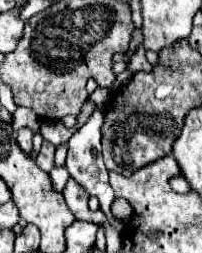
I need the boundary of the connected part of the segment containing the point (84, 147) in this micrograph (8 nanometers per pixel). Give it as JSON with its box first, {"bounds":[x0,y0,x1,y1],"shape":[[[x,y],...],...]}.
{"bounds":[67,106,124,231],"shape":[[[99,106],[93,116],[89,118],[89,122],[85,126],[81,126],[67,142],[67,170],[69,174],[95,198],[99,198],[101,202],[101,210],[107,214],[107,219],[117,230],[122,231],[124,226],[117,221],[111,213],[111,202],[115,200],[115,194],[113,194],[113,188],[109,186],[109,172],[103,164],[103,158],[101,158],[101,124],[103,124],[103,106]]]}

